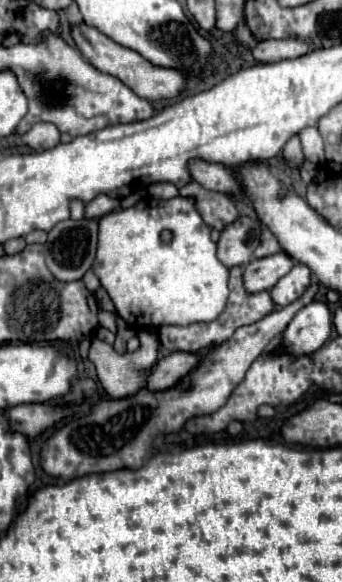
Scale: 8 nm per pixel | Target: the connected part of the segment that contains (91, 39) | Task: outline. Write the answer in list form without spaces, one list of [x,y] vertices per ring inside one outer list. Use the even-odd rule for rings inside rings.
[[[76,23],[70,25],[70,33],[72,39],[76,43],[76,47],[80,49],[80,53],[88,59],[88,63],[92,67],[96,67],[102,73],[114,75],[118,79],[122,79],[122,83],[126,83],[134,93],[138,93],[140,97],[148,99],[148,101],[156,101],[156,99],[172,99],[176,97],[188,83],[188,77],[184,71],[178,69],[164,69],[164,67],[154,67],[152,63],[148,63],[142,55],[138,55],[132,49],[126,49],[122,45],[118,45],[116,41],[112,41],[110,37],[106,37],[104,33],[100,33],[94,27],[88,27],[86,23]]]

